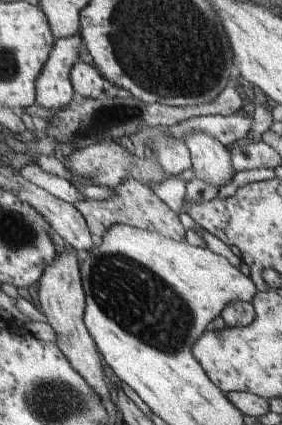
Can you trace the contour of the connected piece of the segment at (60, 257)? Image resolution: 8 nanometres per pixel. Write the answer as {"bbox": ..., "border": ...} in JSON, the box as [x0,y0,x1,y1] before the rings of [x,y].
{"bbox":[37,247,112,407],"border":[[[67,247],[67,249],[57,248],[54,260],[42,271],[42,276],[39,279],[39,291],[37,291],[42,313],[46,315],[48,324],[56,331],[58,340],[55,343],[67,357],[69,363],[80,373],[90,388],[98,393],[100,400],[105,405],[112,407],[109,383],[103,372],[100,353],[84,322],[86,295],[84,294],[77,251],[71,247]]]}

